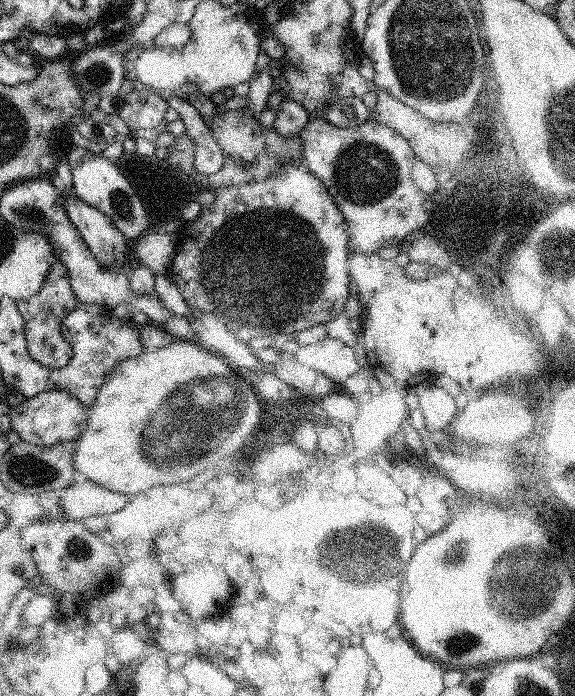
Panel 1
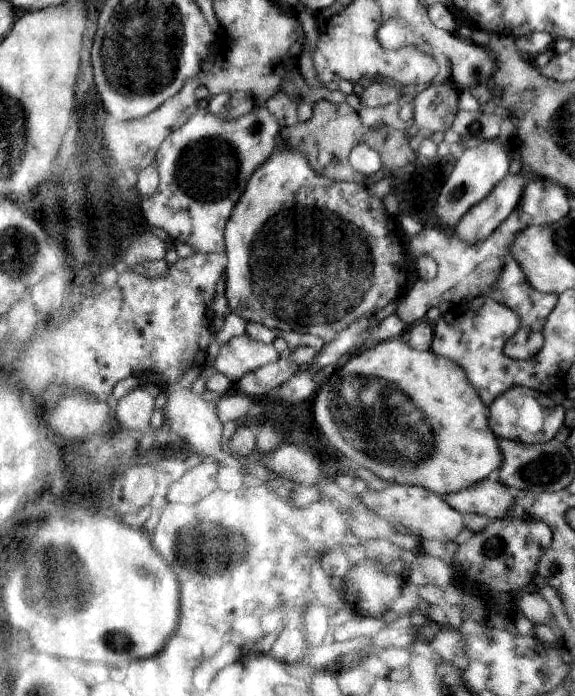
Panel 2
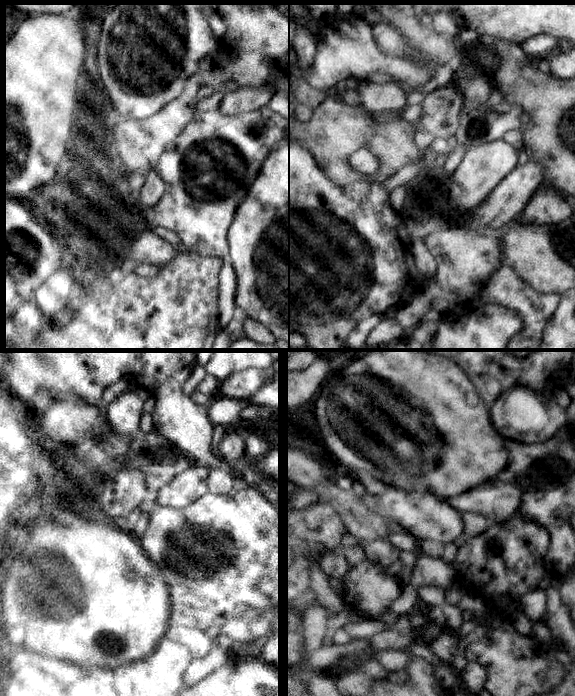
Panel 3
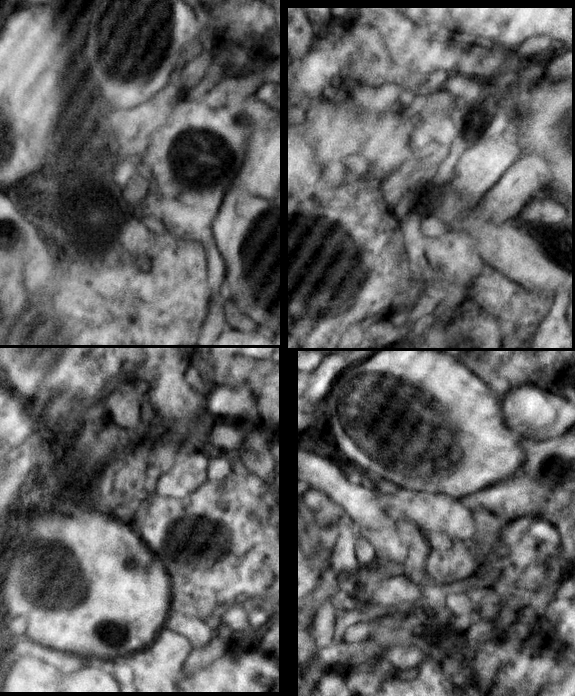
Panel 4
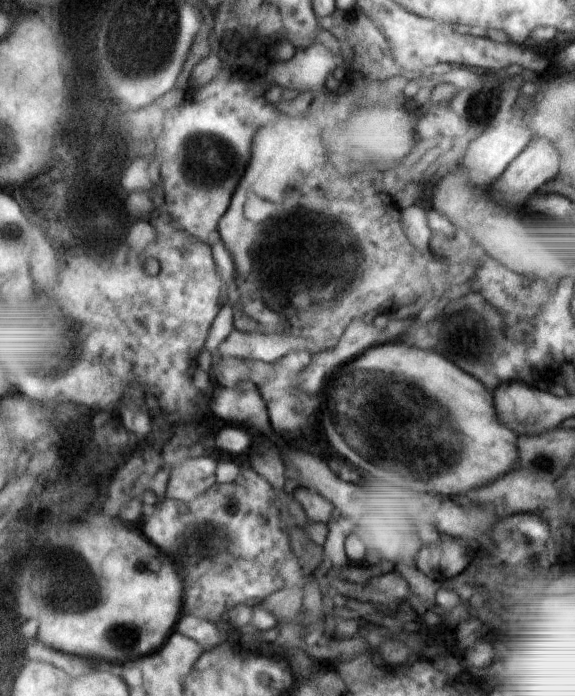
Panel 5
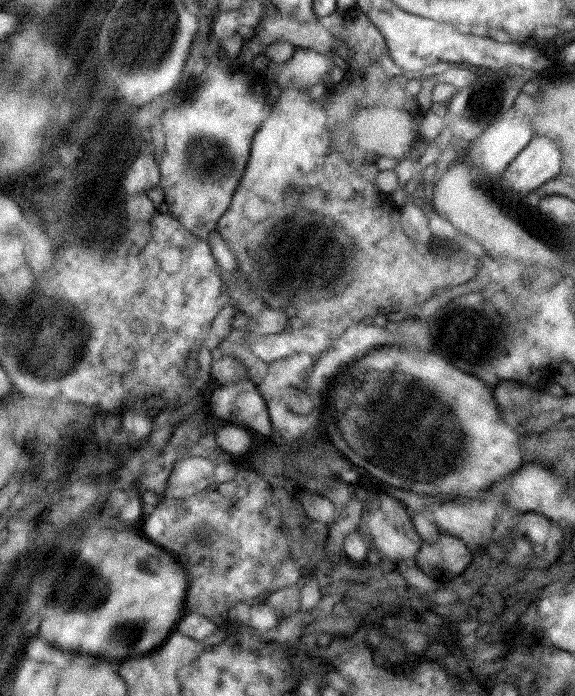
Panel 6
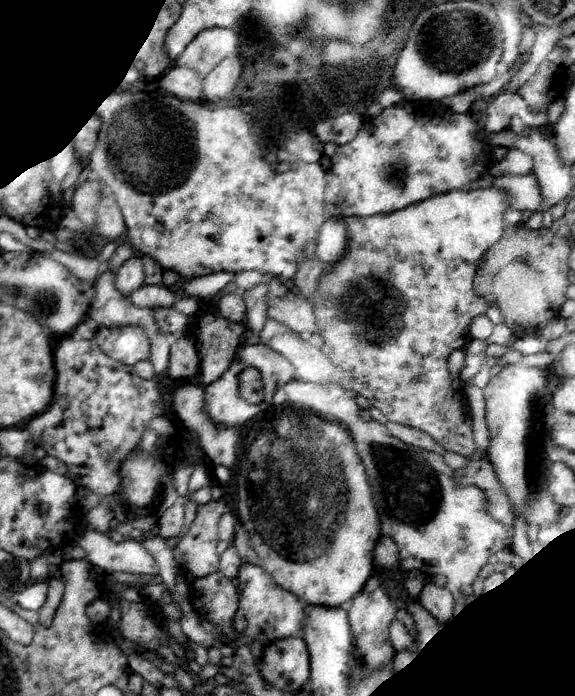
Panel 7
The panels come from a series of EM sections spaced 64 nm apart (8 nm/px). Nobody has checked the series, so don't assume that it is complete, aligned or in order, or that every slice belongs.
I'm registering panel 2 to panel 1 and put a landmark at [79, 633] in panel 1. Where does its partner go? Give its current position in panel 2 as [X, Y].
[495, 633]

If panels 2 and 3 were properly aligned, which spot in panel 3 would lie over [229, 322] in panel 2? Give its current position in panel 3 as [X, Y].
[234, 327]

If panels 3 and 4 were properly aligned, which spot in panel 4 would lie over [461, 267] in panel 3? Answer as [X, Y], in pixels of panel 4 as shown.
[455, 270]

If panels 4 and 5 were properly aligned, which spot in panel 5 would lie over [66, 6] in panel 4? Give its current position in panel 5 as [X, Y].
[74, 9]

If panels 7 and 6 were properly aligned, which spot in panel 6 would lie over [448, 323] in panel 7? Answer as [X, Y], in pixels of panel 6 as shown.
[364, 205]

